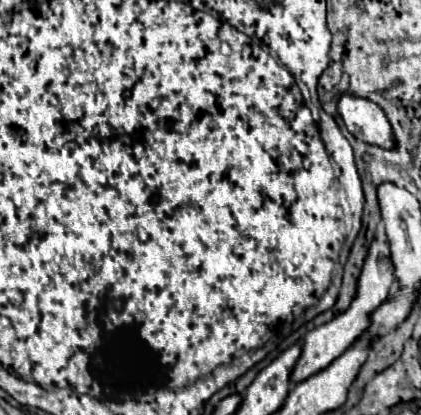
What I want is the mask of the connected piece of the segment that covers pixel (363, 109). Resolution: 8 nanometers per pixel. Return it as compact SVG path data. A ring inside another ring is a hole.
M343 94L339 100L339 116L345 128L361 142L391 150L395 144L393 128L385 112L371 100Z

